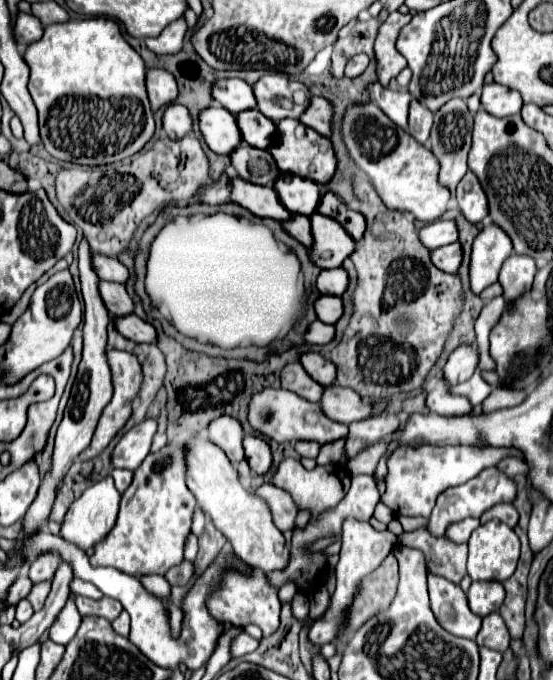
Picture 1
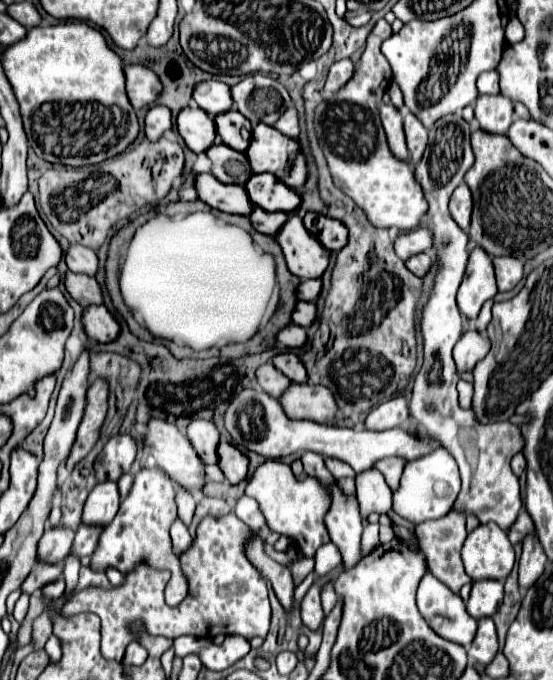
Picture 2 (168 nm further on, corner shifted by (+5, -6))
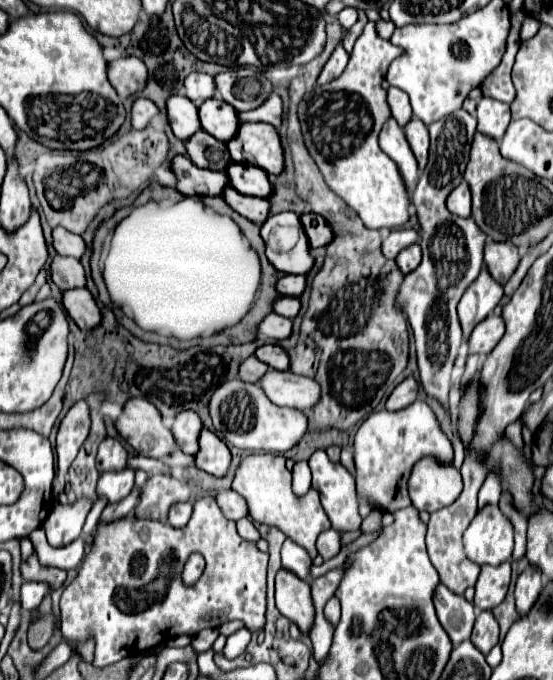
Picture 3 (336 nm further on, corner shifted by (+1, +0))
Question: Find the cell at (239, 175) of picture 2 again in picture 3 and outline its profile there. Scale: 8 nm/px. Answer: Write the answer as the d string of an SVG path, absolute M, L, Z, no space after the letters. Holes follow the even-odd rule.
M203 130L195 132L191 138L185 140L185 154L199 168L225 170L227 164L231 164L225 144Z

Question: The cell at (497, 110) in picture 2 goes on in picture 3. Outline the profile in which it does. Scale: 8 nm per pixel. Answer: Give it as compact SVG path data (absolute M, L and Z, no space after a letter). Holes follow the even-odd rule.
M481 98L477 104L477 132L491 136L493 140L501 140L503 132L511 120L509 104L493 100L493 98Z

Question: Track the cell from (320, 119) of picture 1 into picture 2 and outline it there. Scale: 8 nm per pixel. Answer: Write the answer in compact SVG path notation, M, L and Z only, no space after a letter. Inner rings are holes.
M291 106L287 110L287 114L283 114L283 118L279 118L277 124L273 124L279 132L291 136L291 138L299 138L301 134L301 126L299 126L299 114L295 110L295 106Z

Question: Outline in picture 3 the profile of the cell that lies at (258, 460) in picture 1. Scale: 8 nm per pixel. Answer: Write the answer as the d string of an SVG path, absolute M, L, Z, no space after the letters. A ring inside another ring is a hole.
M203 428L199 434L199 450L195 454L195 466L213 476L225 476L229 464L231 464L231 454L227 444L213 432Z

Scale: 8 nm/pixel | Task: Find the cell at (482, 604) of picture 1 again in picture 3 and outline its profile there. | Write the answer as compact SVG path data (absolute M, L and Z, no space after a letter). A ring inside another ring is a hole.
M503 562L499 566L481 566L481 574L475 584L475 606L481 610L491 610L499 606L507 594L511 582L511 564Z

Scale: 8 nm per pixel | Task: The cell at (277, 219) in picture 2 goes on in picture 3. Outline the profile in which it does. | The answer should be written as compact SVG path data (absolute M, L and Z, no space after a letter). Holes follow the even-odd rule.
M227 186L227 192L223 192L223 200L235 212L239 212L243 218L247 218L251 222L263 222L267 218L267 214L269 214L269 202L265 198L243 196L243 194L235 192L231 186Z

